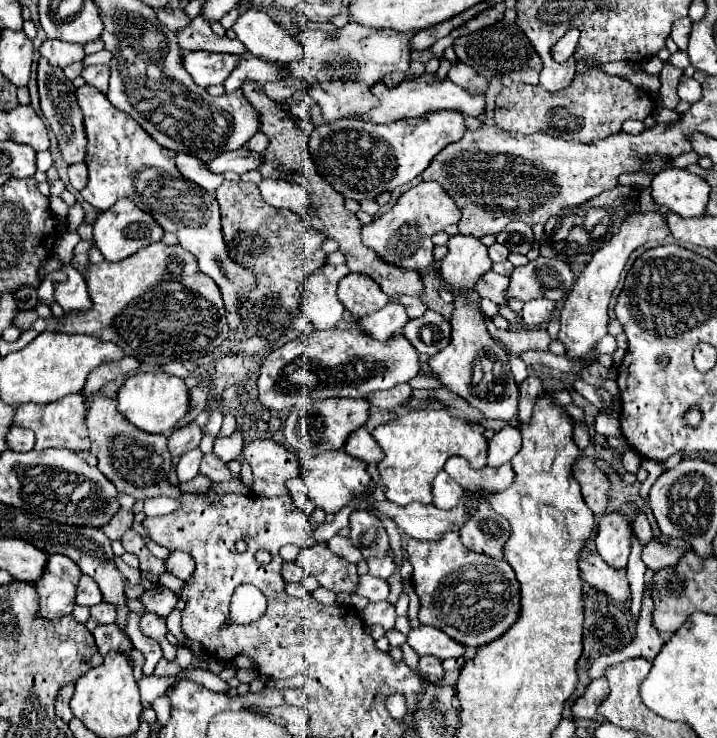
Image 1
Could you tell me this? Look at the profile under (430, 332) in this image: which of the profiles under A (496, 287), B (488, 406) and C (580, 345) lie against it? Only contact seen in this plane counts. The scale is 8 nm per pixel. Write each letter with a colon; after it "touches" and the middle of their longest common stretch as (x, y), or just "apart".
A: apart
B: touches (448, 343)
C: apart

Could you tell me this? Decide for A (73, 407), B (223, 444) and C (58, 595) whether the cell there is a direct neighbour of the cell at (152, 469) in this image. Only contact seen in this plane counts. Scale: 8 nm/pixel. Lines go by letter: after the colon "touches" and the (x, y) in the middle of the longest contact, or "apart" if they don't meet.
A: touches (87, 431)
B: apart
C: apart

